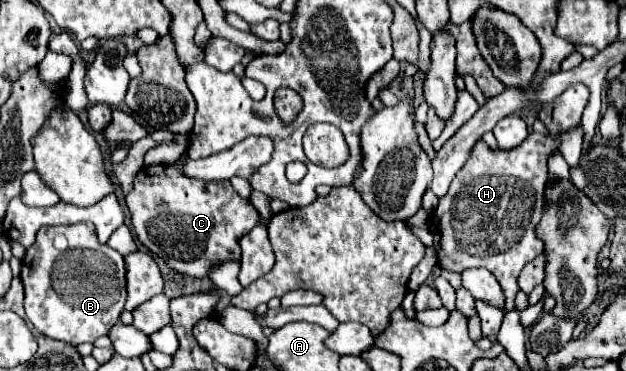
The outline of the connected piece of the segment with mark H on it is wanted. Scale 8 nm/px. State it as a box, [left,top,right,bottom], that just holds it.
[433,83,589,311]

